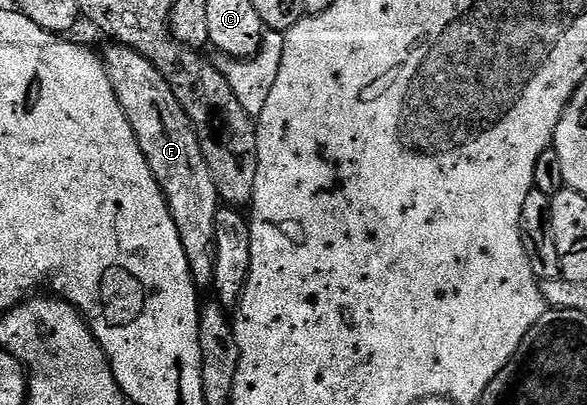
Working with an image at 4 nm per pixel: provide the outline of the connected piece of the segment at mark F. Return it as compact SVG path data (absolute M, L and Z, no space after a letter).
M110 43L106 50L101 50L100 56L106 62L108 79L116 91L116 99L140 143L140 151L144 151L144 155L148 159L148 167L167 198L170 214L180 231L180 239L184 243L184 249L188 255L188 265L192 271L194 284L198 286L199 290L209 290L214 280L214 268L216 267L216 215L220 208L220 198L214 176L202 153L200 134L190 124L190 117L184 111L184 107L180 107L180 103L176 99L172 87L168 87L164 75L160 75L157 67L143 53L136 52L131 45Z

